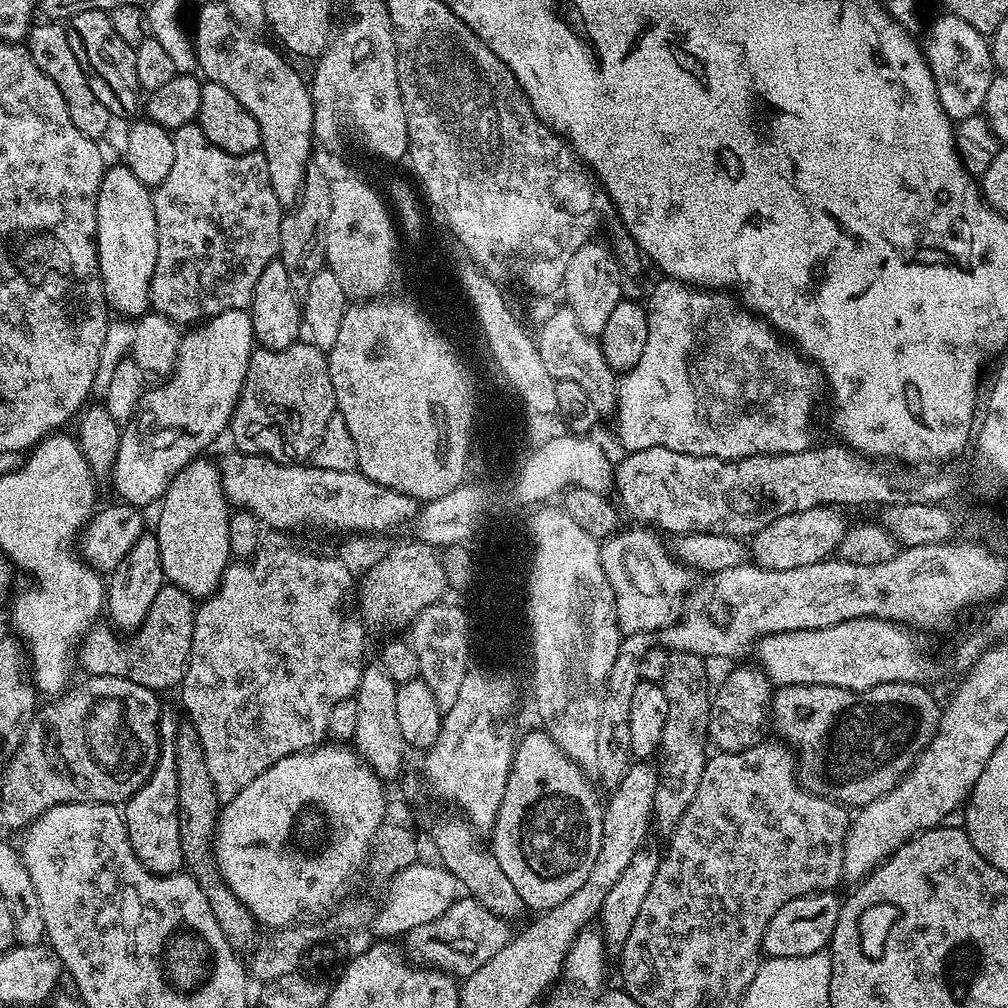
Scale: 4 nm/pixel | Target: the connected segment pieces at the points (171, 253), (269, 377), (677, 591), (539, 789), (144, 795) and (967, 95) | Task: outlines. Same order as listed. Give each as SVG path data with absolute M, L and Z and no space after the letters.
M196 122L175 129L172 132L172 141L174 142L174 163L170 169L170 175L166 178L166 182L159 184L152 192L154 218L158 222L158 258L154 262L154 274L150 278L148 303L151 311L170 318L177 326L192 326L197 322L211 320L213 316L222 314L226 310L247 309L251 305L254 286L258 286L258 278L262 275L262 270L266 270L266 266L270 266L270 262L279 257L280 223L284 212L274 194L274 186L270 186L270 174L266 170L266 158L263 152L257 150L241 156L230 154L214 146L214 142L210 142L206 134L202 134L199 123Z
M297 342L286 350L257 347L252 353L244 388L236 403L234 419L238 422L258 422L265 432L273 432L300 462L314 454L326 422L337 415L336 395L328 373L328 357L311 342Z
M640 526L632 529L633 532L617 531L600 544L602 570L616 595L616 621L621 633L656 634L681 619L686 604L684 595L692 584L693 573L674 558L669 545L664 545L655 531Z
M537 730L519 737L505 794L496 820L490 827L490 851L494 858L498 858L498 866L502 866L506 878L510 878L514 890L518 890L522 902L529 909L552 908L558 902L570 898L570 894L574 894L574 890L586 882L590 866L594 866L594 858L598 858L604 810L602 800L596 797L588 780L586 773L549 738L547 732Z
M168 710L160 714L160 753L158 762L150 774L150 778L122 805L126 830L130 834L130 846L134 846L136 857L156 876L173 876L184 868L182 854L182 838L180 837L180 803L178 802L178 758L176 757L176 731L180 729L181 721Z
M943 14L928 28L928 37L922 40L924 58L930 66L942 110L952 121L970 118L983 109L990 82L996 75L996 64L992 60L992 45L983 32L974 30L970 22L951 14Z

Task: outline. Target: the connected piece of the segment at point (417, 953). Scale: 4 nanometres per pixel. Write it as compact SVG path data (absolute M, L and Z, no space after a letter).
M457 898L437 920L415 926L402 936L402 952L413 965L434 968L453 978L474 974L478 966L490 962L502 946L514 937L513 925L471 898Z

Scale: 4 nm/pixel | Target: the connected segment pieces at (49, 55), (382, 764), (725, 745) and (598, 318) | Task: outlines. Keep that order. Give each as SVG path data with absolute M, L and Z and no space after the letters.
M60 22L37 23L28 33L26 47L36 63L37 72L46 74L58 90L62 90L62 98L66 98L66 110L70 110L70 118L74 126L86 134L86 138L97 141L109 135L108 127L114 124L114 118L106 106L94 95L90 82L86 82L86 74L82 74L82 66L78 66L78 58L74 58L74 50L70 50L68 29Z
M369 663L360 678L357 702L357 730L353 743L360 755L383 780L397 776L404 758L406 745L397 718L397 684L383 665Z
M751 667L752 668L736 668L717 688L715 685L714 695L710 700L711 708L708 716L707 739L711 741L711 743L713 740L713 742L717 744L715 747L721 752L741 752L761 739L762 733L760 733L760 727L766 724L766 717L769 715L769 704L772 701L774 685L759 667Z
M591 240L582 245L574 255L564 271L561 284L562 293L566 298L566 306L571 310L582 332L592 339L599 336L606 328L607 319L611 311L623 299L622 273L615 258L615 253L604 243Z

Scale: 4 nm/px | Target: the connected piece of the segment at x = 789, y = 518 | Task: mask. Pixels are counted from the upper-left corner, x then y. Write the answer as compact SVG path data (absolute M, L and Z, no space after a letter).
M821 506L775 517L769 528L761 527L755 533L756 552L765 561L760 560L773 569L788 569L829 559L839 549L846 531L846 523L836 512L840 513L835 507Z

